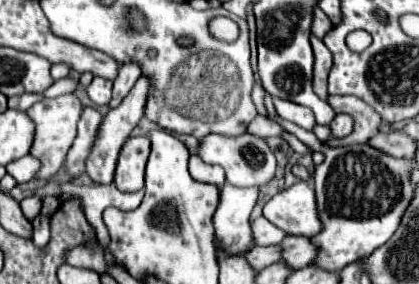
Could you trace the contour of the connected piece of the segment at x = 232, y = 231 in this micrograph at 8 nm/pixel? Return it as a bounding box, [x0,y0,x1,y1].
[213,185,259,255]

